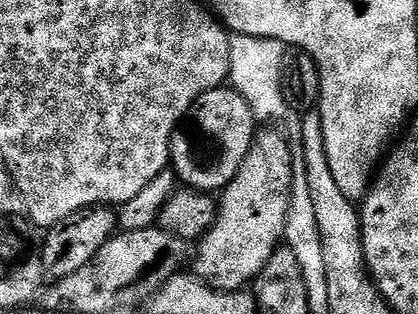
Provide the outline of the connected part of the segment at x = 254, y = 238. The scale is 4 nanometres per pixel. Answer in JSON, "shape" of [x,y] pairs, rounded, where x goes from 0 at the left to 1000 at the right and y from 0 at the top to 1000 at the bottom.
{"shape":[[[679,430],[670,446],[646,446],[646,471],[636,471],[636,446],[622,446],[612,433],[608,436],[593,490],[589,494],[589,513],[574,529],[574,541],[555,567],[555,580],[541,589],[536,608],[526,624],[526,646],[522,650],[522,685],[514,707],[490,752],[481,755],[471,768],[469,787],[474,787],[474,831],[467,834],[462,863],[471,869],[476,882],[490,901],[500,904],[505,917],[529,917],[533,924],[579,924],[591,914],[600,898],[615,895],[627,863],[641,847],[644,825],[651,822],[658,799],[663,799],[670,780],[677,774],[677,752],[682,745],[682,720],[689,707],[689,669],[694,643],[694,608],[701,599],[701,503],[703,487],[699,481],[696,449]]]}

